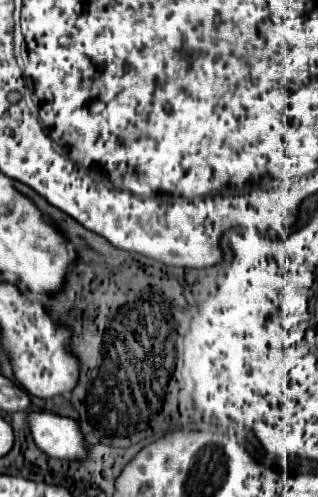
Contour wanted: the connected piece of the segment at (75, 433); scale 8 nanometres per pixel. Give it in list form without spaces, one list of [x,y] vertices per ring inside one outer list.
[[[32,413],[30,431],[36,445],[50,457],[56,459],[84,459],[86,445],[78,429],[78,423],[70,417],[60,417],[56,413]]]

